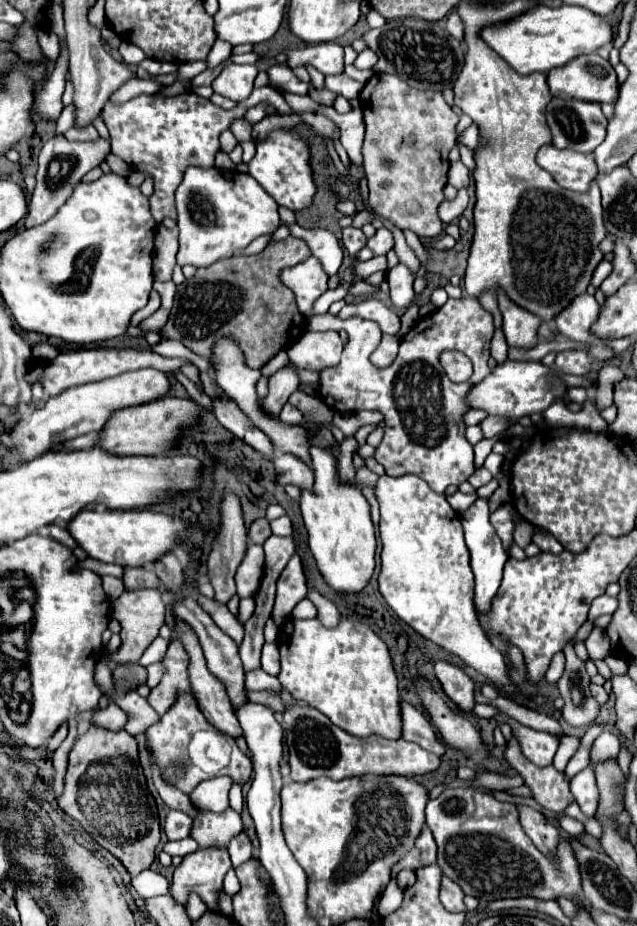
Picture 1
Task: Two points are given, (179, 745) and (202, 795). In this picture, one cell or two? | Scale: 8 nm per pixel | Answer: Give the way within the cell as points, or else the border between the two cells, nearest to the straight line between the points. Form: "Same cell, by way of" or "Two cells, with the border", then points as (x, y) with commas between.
Two cells, with the border (190, 796), (190, 793), (192, 793), (192, 791), (202, 781), (205, 781), (209, 778), (216, 778), (228, 774), (230, 777), (232, 777), (233, 784)

